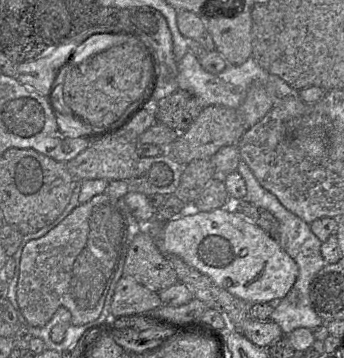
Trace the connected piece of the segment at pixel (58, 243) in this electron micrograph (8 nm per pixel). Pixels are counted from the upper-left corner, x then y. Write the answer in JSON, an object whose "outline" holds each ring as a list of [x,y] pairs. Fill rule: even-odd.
{"outline":[[[106,193],[98,194],[85,203],[77,205],[70,214],[45,236],[30,240],[24,247],[21,255],[20,272],[17,283],[16,299],[17,312],[24,324],[35,327],[46,325],[59,307],[65,307],[71,314],[72,325],[85,325],[94,322],[101,314],[110,284],[118,268],[123,268],[127,252],[134,237],[143,229],[141,224],[130,212],[123,198],[113,198]]]}

